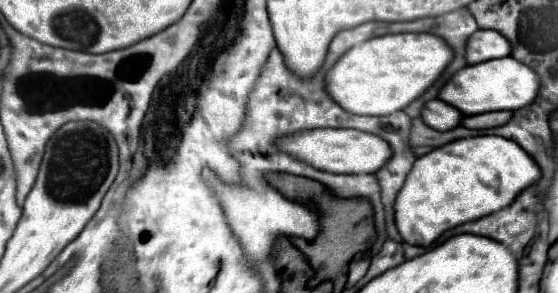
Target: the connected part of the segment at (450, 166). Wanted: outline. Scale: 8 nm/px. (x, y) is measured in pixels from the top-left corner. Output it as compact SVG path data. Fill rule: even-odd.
M478 135L468 139L458 139L446 143L424 157L418 157L402 191L396 197L396 227L402 239L410 245L430 247L442 233L464 225L468 221L476 221L490 213L496 213L508 207L524 189L534 185L542 177L542 171L534 159L514 141L498 137L498 135Z

